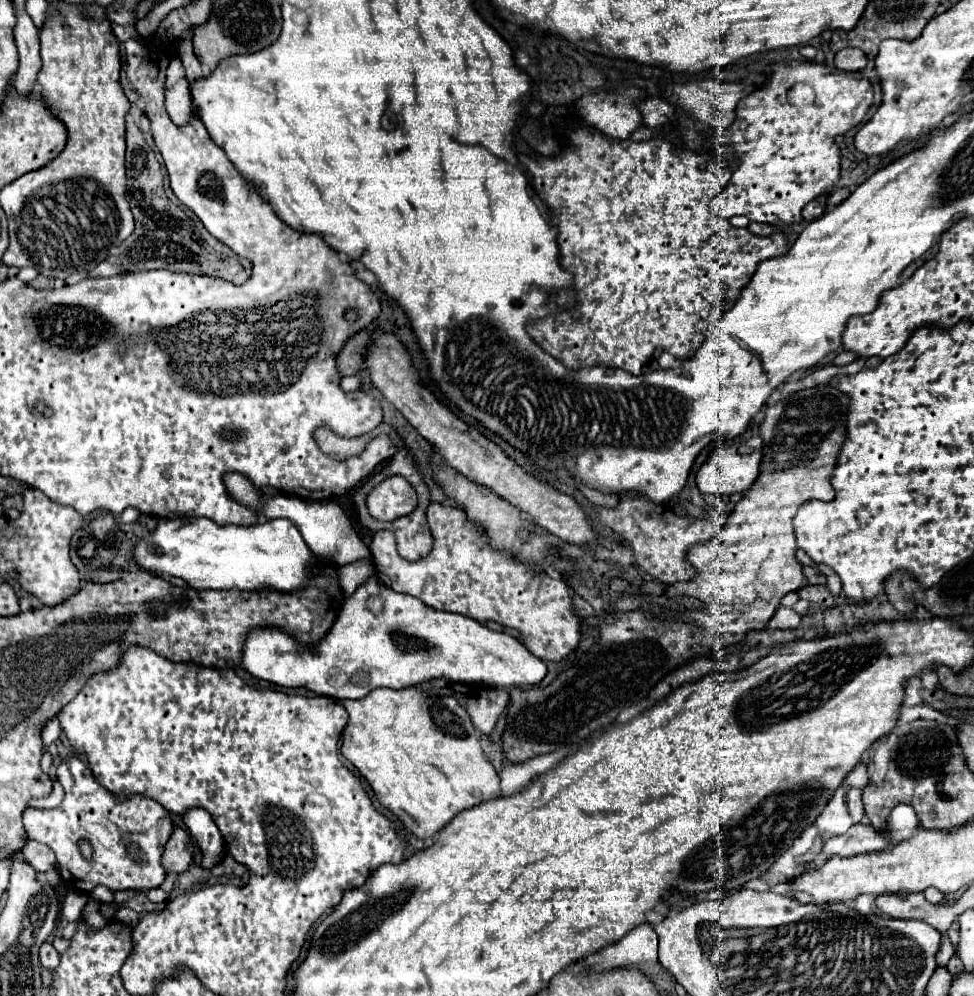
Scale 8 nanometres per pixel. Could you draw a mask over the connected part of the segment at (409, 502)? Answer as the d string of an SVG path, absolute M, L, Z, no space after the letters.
M388 477L376 485L366 499L367 508L377 520L393 521L410 514L418 505L414 487L404 477Z

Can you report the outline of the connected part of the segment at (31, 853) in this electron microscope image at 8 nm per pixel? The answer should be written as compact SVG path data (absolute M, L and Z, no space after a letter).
M28 839L26 845L22 847L22 853L26 857L26 861L36 869L36 871L50 871L56 867L56 857L54 851L50 851L48 845L38 843Z

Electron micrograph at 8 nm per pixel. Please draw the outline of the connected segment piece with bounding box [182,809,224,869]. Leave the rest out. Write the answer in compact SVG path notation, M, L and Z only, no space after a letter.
M188 809L182 819L184 819L184 825L188 827L190 835L196 839L196 843L200 845L200 849L204 853L204 859L202 859L202 861L206 861L204 869L214 867L222 857L224 839L220 835L216 823L212 821L210 813L206 809Z

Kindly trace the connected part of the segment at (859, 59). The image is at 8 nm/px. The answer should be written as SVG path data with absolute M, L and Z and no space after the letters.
M854 47L838 51L836 57L834 57L835 67L842 69L842 71L859 72L866 67L866 63L868 63L866 55L860 49L854 49Z

